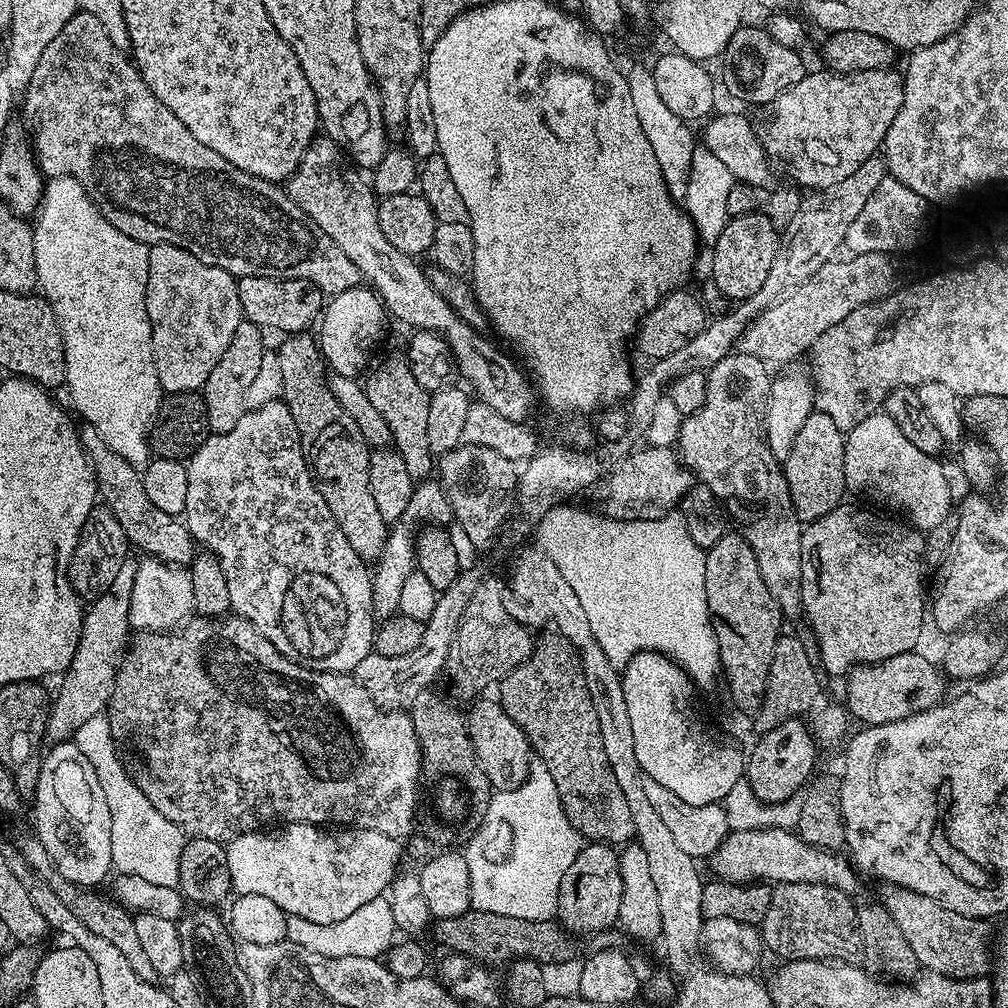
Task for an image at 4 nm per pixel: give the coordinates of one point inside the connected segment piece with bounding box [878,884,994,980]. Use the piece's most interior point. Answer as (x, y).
(962, 947)

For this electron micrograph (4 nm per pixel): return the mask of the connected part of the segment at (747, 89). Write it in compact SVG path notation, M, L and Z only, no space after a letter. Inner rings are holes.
M742 26L734 34L734 38L730 38L730 42L726 46L722 63L724 63L724 84L722 80L722 88L729 92L732 96L737 96L740 100L745 100L748 104L756 104L755 106L763 106L771 102L774 98L778 98L778 94L782 94L790 86L798 83L804 75L806 75L806 67L800 61L802 58L800 52L794 50L786 50L786 46L774 42L774 38L770 38L770 34L763 27L748 28Z

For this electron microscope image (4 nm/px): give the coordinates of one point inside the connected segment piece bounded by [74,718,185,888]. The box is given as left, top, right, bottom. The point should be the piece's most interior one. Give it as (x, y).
(144, 844)

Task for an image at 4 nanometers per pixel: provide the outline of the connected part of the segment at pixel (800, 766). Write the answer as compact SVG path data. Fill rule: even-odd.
M800 718L787 720L782 722L782 726L774 726L774 730L763 733L759 739L752 752L750 748L746 760L746 781L765 804L780 804L793 799L814 774L812 767L816 764L818 744L811 727Z

